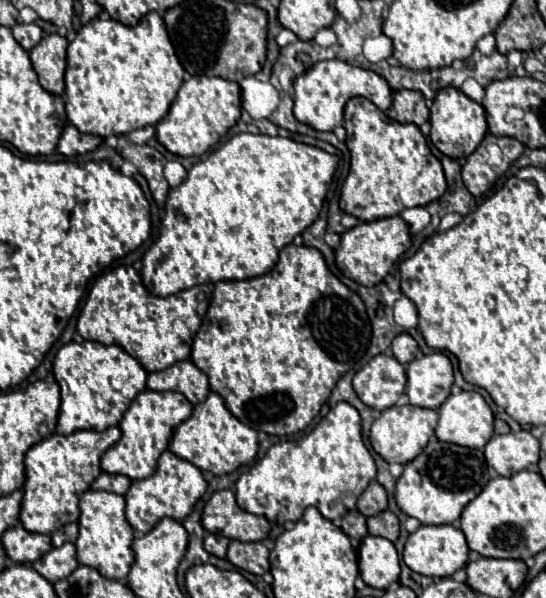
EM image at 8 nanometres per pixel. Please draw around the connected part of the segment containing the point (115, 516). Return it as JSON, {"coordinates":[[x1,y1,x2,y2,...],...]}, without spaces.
{"coordinates":[[87,490,79,500,79,536,75,540,77,562,97,568,105,578,125,580,133,562,131,540,133,530,125,520,125,498,103,490]]}

